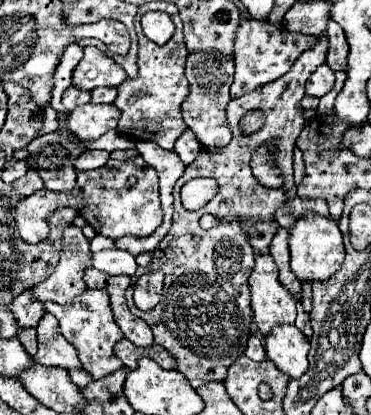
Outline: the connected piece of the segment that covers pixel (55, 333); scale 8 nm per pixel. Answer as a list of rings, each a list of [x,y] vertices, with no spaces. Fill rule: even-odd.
[[[45,313],[37,325],[37,341],[39,351],[35,353],[35,361],[45,367],[61,367],[61,369],[83,369],[77,349],[65,341],[57,327],[57,319]]]

